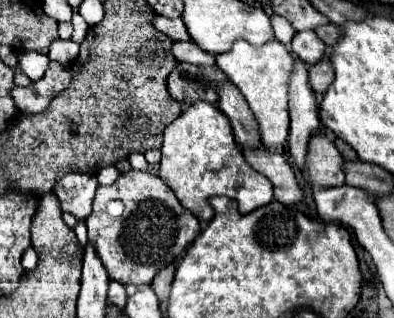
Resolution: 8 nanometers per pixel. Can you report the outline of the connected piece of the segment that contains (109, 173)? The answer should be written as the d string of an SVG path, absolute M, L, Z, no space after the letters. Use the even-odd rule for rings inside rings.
M108 165L108 167L100 169L100 173L98 173L98 183L100 183L100 185L110 185L110 183L114 183L114 179L116 179L118 175L120 175L120 171L118 171L116 167Z

